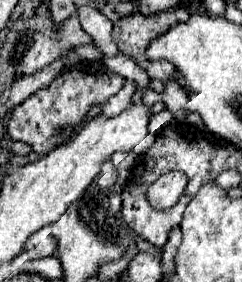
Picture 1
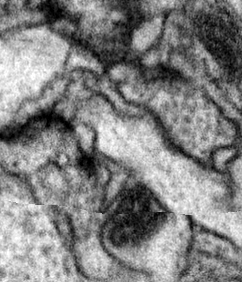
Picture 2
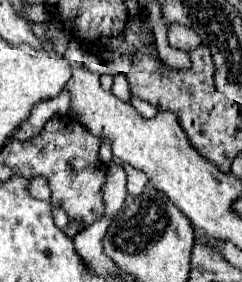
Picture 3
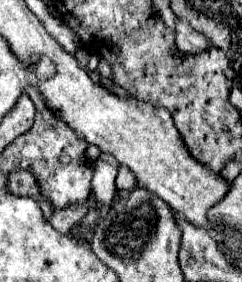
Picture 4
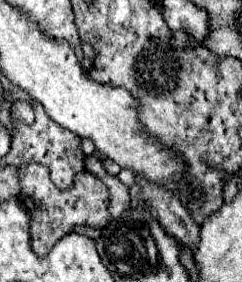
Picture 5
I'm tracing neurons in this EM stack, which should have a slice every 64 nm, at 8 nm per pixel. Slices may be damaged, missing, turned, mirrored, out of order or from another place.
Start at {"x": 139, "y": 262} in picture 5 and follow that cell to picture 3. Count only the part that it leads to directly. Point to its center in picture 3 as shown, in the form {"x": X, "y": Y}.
{"x": 152, "y": 240}

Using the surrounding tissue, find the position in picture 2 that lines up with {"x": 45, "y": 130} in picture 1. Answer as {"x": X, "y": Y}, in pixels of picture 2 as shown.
{"x": 198, "y": 137}

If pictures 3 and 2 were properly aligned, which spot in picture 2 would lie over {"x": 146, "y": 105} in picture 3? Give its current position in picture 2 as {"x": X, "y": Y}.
{"x": 129, "y": 102}

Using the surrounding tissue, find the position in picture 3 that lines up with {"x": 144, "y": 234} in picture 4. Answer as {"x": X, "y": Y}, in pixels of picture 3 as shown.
{"x": 154, "y": 237}

